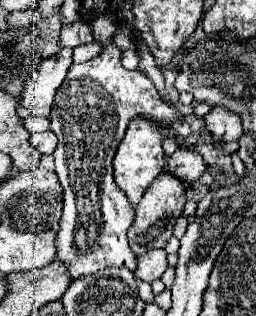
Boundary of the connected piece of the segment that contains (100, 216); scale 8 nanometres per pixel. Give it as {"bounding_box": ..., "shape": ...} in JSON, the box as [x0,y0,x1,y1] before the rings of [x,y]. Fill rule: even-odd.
{"bounding_box":[51,16,181,280],"shape":[[[99,16],[91,22],[93,28],[93,42],[101,44],[103,52],[89,62],[73,64],[59,94],[55,96],[53,110],[51,110],[51,130],[59,138],[55,150],[55,174],[63,186],[63,216],[61,216],[61,230],[59,230],[59,250],[55,258],[63,258],[73,270],[73,280],[81,276],[95,274],[105,266],[127,266],[135,270],[135,254],[127,244],[127,232],[135,220],[135,206],[127,200],[127,194],[115,184],[113,178],[113,156],[115,150],[127,130],[127,124],[133,116],[141,114],[157,122],[175,122],[181,120],[181,114],[173,112],[167,102],[159,96],[155,84],[141,74],[139,70],[125,70],[121,64],[121,50],[117,48],[113,36],[119,28],[117,20],[109,20],[107,16]]]}

